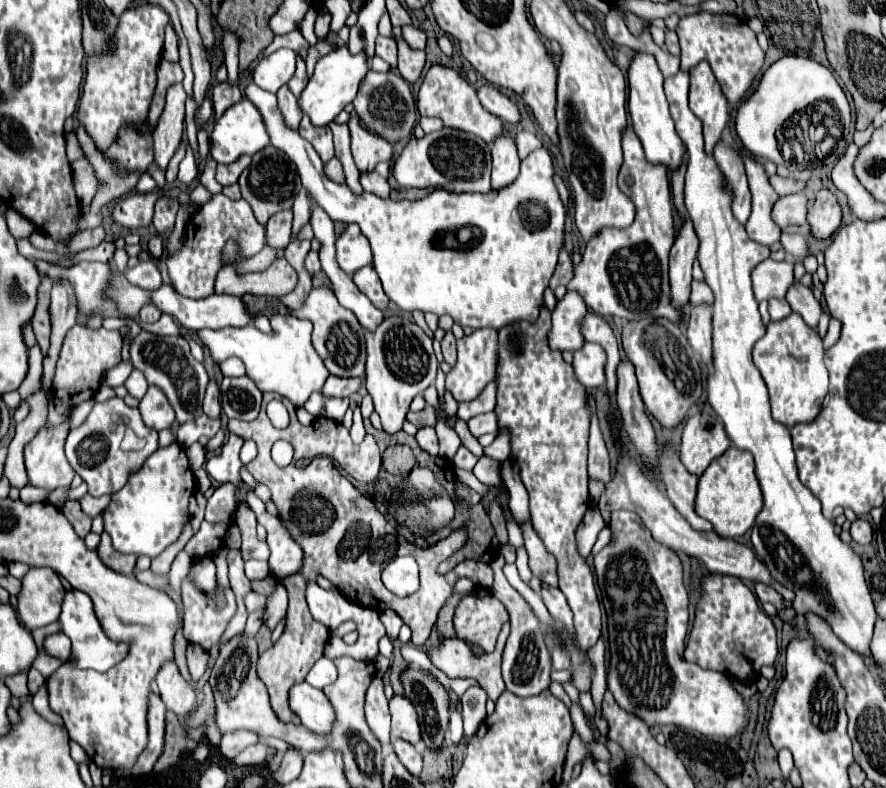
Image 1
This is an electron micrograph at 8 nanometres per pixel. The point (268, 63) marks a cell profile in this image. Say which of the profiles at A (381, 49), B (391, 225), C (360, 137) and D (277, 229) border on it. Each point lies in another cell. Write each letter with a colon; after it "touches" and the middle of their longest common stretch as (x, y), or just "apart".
A: apart
B: touches (263, 89)
C: apart
D: apart

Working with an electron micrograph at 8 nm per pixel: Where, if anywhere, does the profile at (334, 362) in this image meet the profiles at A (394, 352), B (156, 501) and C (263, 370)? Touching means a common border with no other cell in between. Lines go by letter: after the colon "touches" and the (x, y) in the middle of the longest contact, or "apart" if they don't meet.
A: touches (365, 353)
B: apart
C: touches (312, 341)

